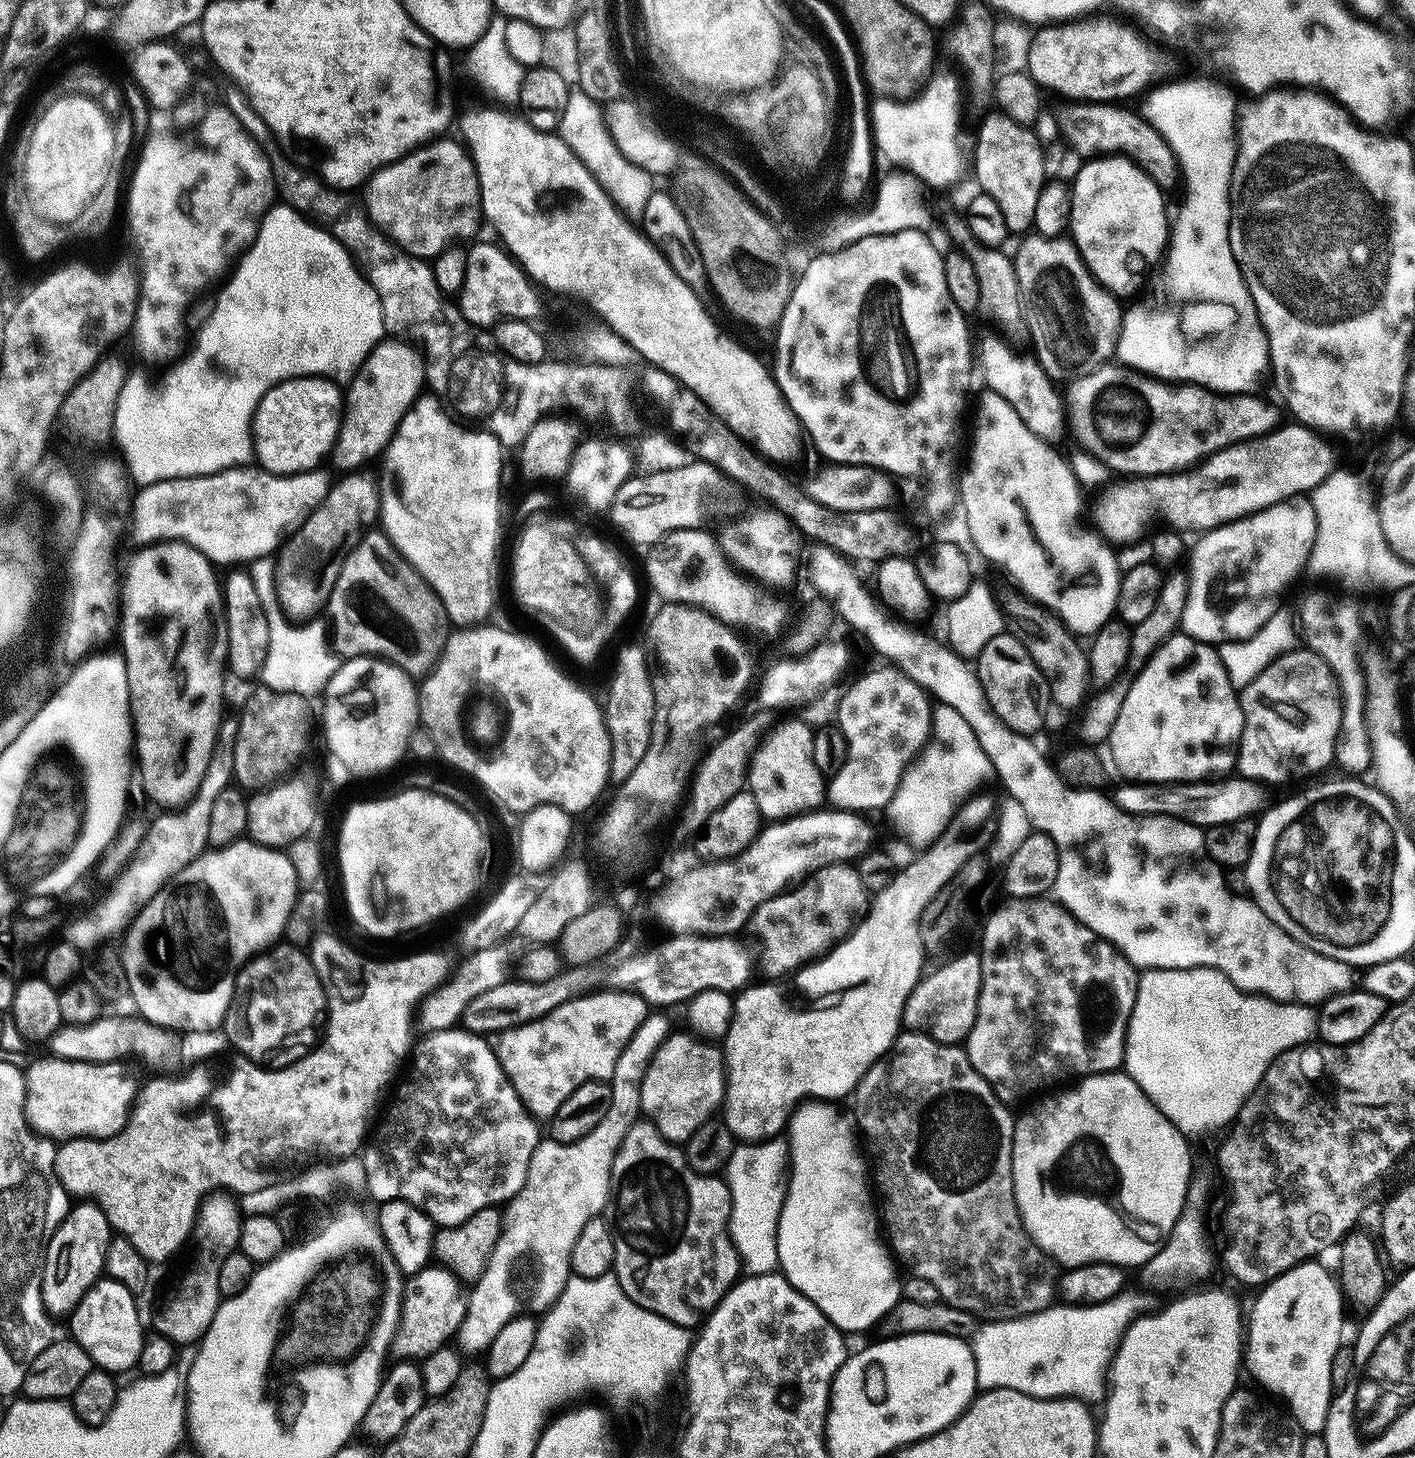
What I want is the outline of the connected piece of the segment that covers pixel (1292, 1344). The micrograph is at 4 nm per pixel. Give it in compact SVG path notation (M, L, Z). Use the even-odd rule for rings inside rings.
M1305 1260L1259 1289L1260 1297L1253 1302L1252 1313L1246 1316L1246 1347L1242 1352L1246 1372L1262 1387L1269 1388L1288 1403L1287 1411L1305 1434L1323 1433L1326 1426L1334 1395L1330 1366L1334 1362L1334 1354L1342 1346L1340 1335L1344 1332L1344 1308L1346 1310L1337 1277L1316 1263L1320 1262Z

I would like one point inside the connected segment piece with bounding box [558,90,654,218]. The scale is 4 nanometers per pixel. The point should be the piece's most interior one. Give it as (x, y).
(583, 129)

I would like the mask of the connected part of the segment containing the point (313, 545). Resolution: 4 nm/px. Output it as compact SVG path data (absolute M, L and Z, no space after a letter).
M352 470L340 481L331 485L325 500L313 510L308 517L280 545L274 556L276 565L276 598L284 615L293 622L307 622L317 615L316 612L327 605L330 594L334 590L334 582L338 582L338 574L342 570L342 562L350 554L365 531L377 523L380 514L380 492L375 479L372 480L360 470Z

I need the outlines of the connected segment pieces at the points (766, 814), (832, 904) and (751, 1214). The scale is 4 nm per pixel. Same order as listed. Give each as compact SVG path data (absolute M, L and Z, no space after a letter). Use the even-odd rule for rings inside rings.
M788 720L780 724L761 741L752 763L748 765L747 791L754 794L754 802L758 802L761 817L768 822L789 820L792 816L799 816L821 807L826 800L826 776L818 770L814 762L813 725L803 724L800 720Z
M841 862L838 864L831 864L825 868L818 868L815 872L804 877L795 886L789 887L787 890L780 893L778 896L772 896L766 902L762 902L762 906L758 906L758 910L754 910L752 919L750 921L750 932L756 935L756 940L760 943L760 960L758 956L758 968L765 972L765 977L768 978L788 978L797 970L804 967L805 964L811 964L813 960L819 960L824 953L828 952L835 944L839 944L853 928L856 927L858 921L861 919L862 913L867 909L870 903L870 893L867 888L862 886L862 878L856 873L855 867L851 863Z
M780 1138L740 1142L737 1143L734 1154L730 1154L730 1162L726 1169L726 1183L732 1199L728 1232L732 1235L745 1273L761 1276L777 1271L776 1231L778 1218L782 1214L784 1196L788 1193L786 1177L789 1171L788 1146Z

